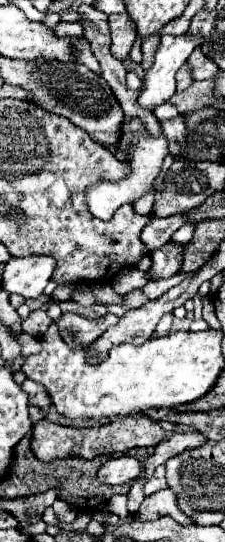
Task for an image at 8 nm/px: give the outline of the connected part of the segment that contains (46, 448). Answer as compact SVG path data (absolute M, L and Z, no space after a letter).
M139 416L139 418L125 418L121 422L109 422L103 426L93 428L69 428L53 422L35 422L31 428L31 450L39 460L55 460L55 458L67 458L67 456L81 456L81 458L95 458L99 454L115 454L115 452L127 452L137 446L159 446L167 438L167 432L161 428L159 422Z

